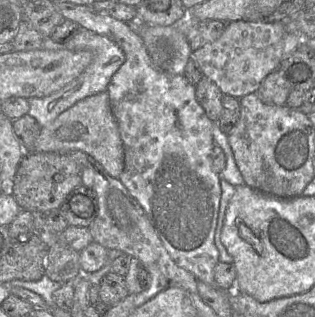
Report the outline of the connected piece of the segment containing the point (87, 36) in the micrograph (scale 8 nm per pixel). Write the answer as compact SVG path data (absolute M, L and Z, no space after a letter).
M82 27L68 42L63 44L49 44L48 40L46 40L43 48L88 50L92 53L93 58L88 67L78 77L60 90L45 97L28 99L30 105L28 115L32 116L42 127L51 124L62 112L71 108L82 99L106 92L111 78L126 59L125 53L114 41Z

